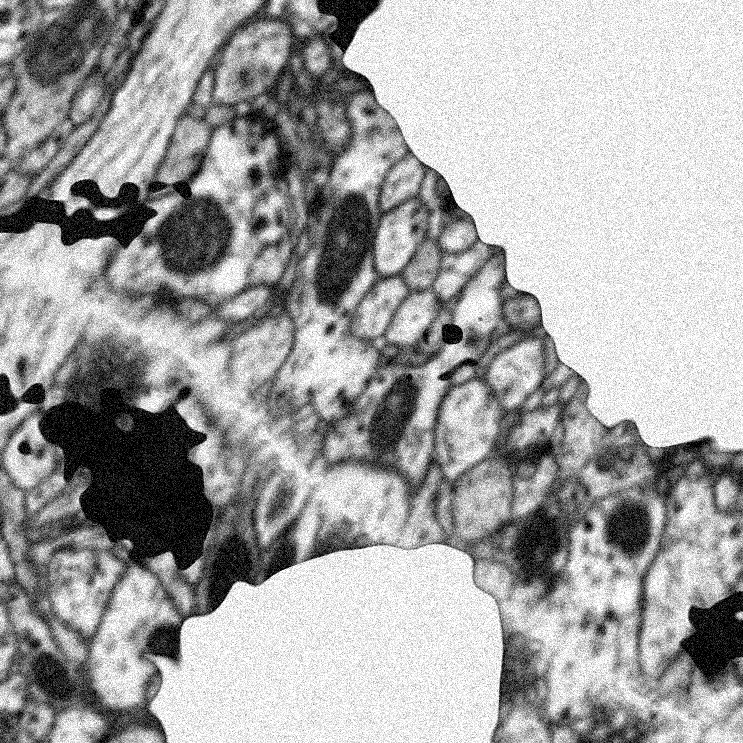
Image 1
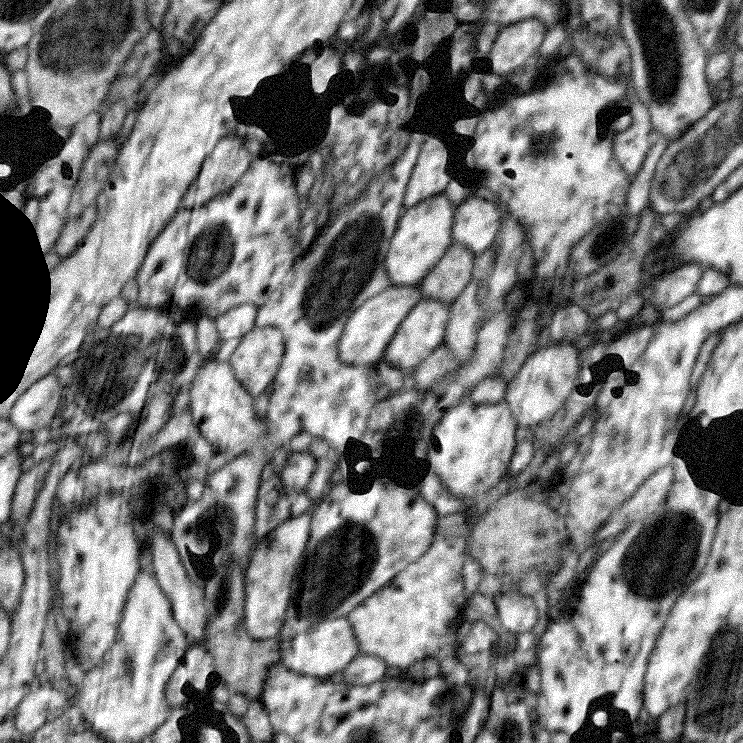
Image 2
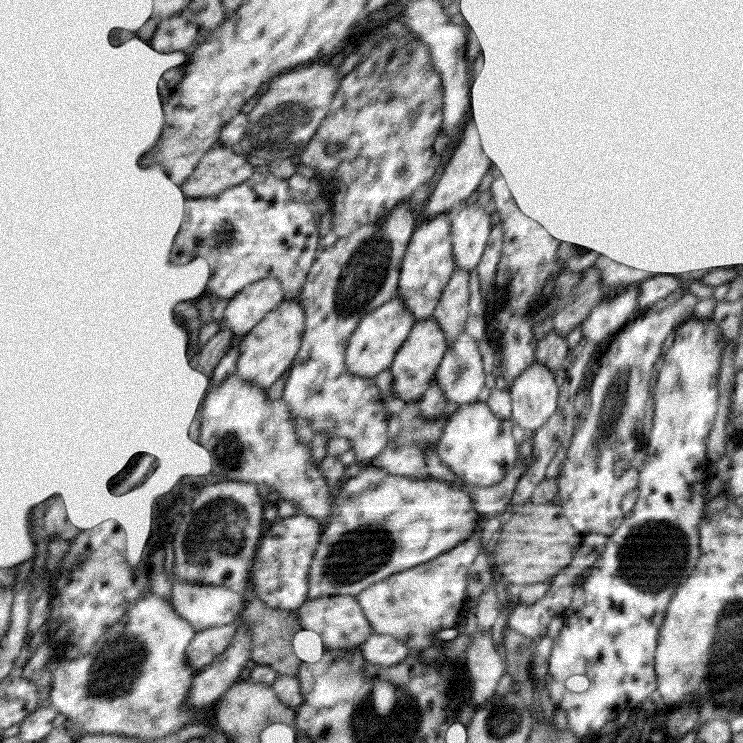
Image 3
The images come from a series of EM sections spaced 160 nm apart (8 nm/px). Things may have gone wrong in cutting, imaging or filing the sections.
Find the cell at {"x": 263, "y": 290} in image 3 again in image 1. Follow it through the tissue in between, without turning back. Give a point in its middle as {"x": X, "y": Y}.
{"x": 240, "y": 308}

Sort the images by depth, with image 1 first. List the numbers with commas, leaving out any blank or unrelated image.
1, 2, 3

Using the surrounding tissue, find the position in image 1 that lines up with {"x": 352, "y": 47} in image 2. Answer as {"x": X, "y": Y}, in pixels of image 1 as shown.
{"x": 306, "y": 19}

